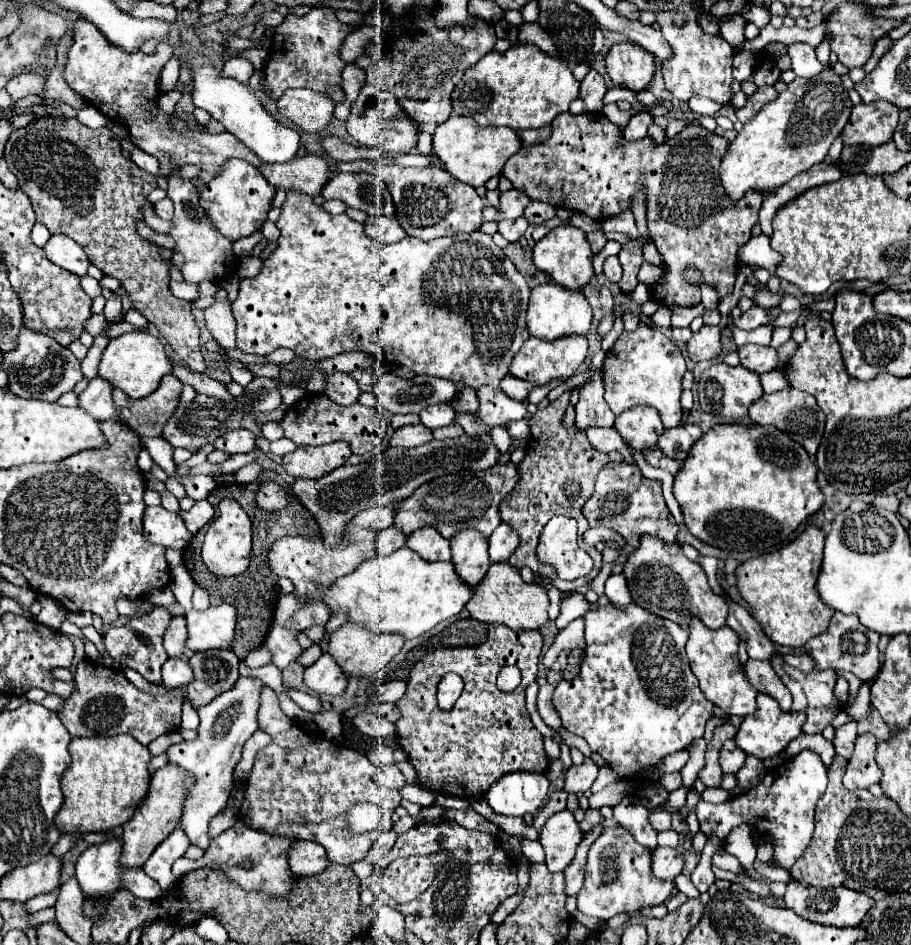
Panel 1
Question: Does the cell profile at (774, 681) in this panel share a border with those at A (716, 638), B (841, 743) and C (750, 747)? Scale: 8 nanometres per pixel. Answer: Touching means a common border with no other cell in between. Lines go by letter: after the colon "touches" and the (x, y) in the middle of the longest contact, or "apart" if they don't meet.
A: touches (749, 680)
B: apart
C: touches (775, 700)

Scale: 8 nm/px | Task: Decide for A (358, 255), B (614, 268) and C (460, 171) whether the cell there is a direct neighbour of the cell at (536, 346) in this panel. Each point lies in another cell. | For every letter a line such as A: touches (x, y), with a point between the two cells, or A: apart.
A: touches (517, 352)
B: apart
C: apart

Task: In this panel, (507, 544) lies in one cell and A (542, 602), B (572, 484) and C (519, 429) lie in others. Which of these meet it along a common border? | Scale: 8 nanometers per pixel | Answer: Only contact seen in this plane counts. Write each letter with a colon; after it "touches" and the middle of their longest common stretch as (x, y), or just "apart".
A: touches (498, 561)
B: touches (517, 536)
C: apart

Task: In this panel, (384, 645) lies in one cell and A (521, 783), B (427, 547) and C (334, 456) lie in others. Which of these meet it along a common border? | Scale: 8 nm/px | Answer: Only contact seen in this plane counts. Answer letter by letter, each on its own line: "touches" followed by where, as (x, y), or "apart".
A: apart
B: apart
C: apart

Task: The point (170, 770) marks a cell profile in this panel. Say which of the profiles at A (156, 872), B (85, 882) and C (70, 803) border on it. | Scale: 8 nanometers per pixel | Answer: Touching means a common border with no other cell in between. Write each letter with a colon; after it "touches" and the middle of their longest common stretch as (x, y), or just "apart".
A: touches (159, 844)
B: touches (120, 857)
C: touches (140, 804)

